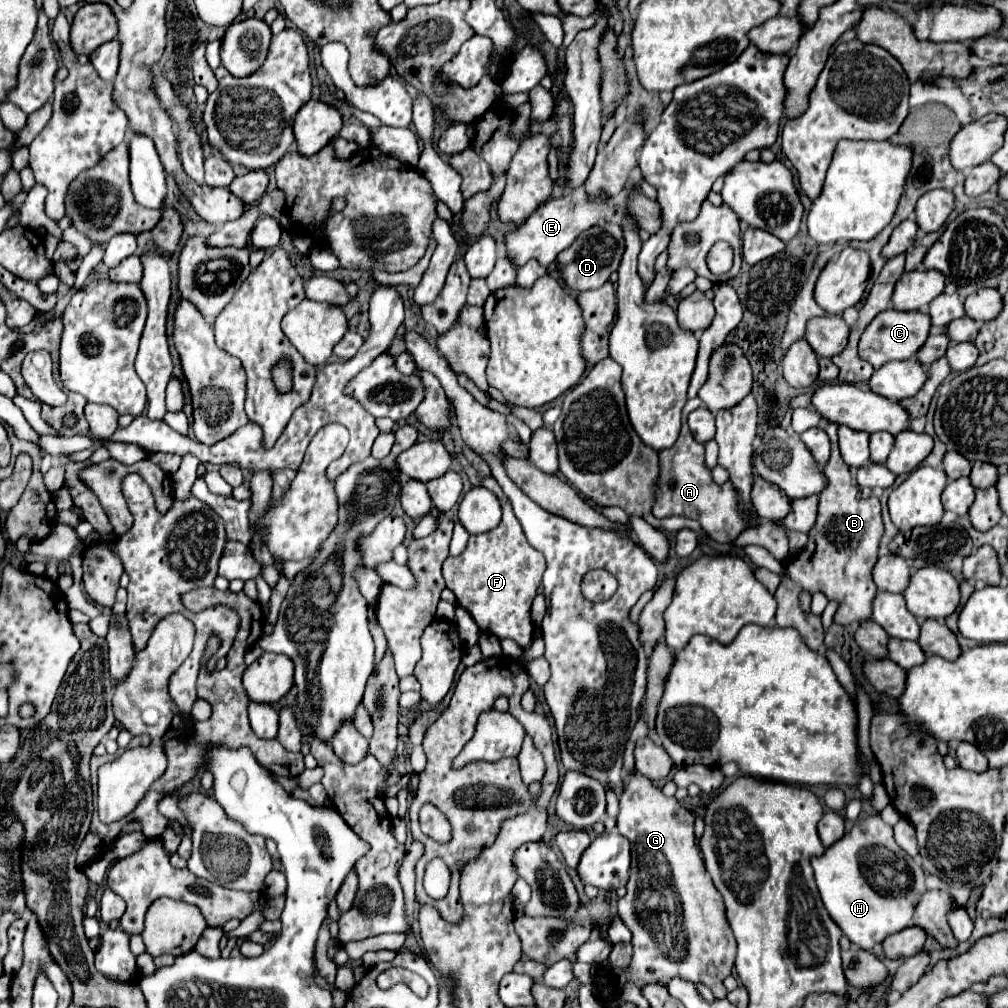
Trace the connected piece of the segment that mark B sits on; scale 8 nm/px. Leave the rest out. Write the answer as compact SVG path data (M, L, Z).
M824 422L824 432L830 436L832 442L832 456L824 468L830 484L820 496L818 506L818 520L808 536L808 544L802 554L796 558L792 566L786 566L790 578L782 578L774 598L778 602L776 610L776 624L778 626L792 626L800 632L804 642L818 650L822 646L824 634L820 618L810 614L804 616L798 604L800 590L810 592L824 592L828 600L838 600L840 608L834 616L834 622L842 626L850 626L852 622L866 622L872 616L872 600L878 592L872 580L872 568L878 560L878 546L884 534L884 524L880 516L880 502L878 498L860 498L860 492L850 482L850 468L844 464L838 448L838 426L832 422Z

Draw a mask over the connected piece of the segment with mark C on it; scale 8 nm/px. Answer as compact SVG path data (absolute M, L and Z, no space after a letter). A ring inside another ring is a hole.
M884 310L872 324L862 332L860 344L858 344L858 354L870 362L876 368L884 366L886 362L892 360L908 360L912 358L928 340L928 330L930 330L930 316L926 312L914 310L914 312L900 312L900 310Z

